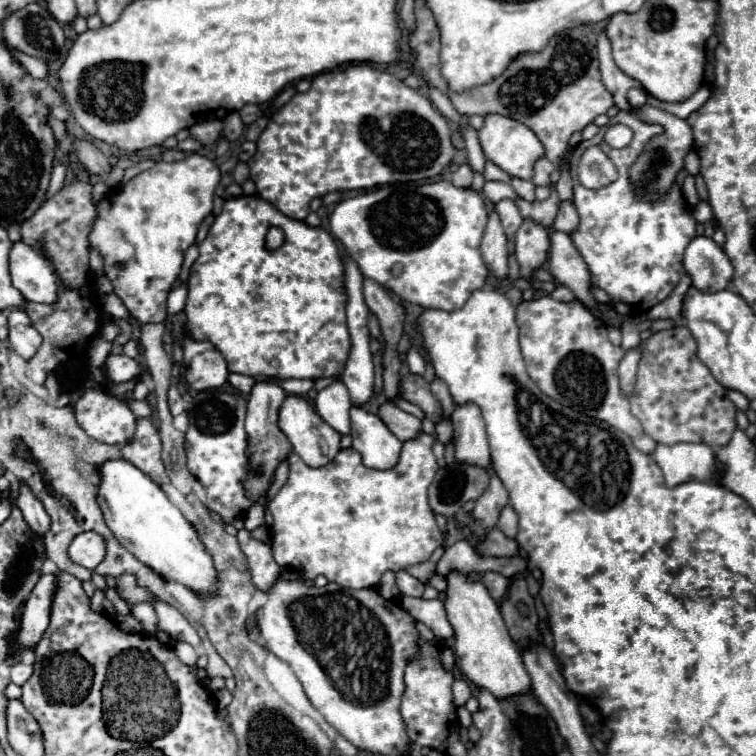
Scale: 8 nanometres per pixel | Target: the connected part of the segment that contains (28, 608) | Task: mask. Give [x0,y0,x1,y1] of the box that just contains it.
[15,573,57,647]

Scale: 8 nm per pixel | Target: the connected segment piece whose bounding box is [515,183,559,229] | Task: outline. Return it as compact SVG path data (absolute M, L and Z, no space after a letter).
M551 183L549 187L551 187L549 199L539 201L539 203L535 203L535 205L525 205L523 199L515 199L515 203L517 203L517 207L519 207L519 211L521 211L521 215L523 215L525 219L531 219L531 221L535 221L537 225L543 225L543 227L547 227L547 229L553 225L555 213L559 211L559 197L557 197L557 193L555 193L555 183Z

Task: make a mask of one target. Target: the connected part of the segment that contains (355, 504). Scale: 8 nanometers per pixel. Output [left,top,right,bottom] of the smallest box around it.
[267,433,443,589]

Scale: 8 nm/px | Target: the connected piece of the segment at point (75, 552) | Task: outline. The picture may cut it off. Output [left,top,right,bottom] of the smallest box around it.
[69,531,105,569]

